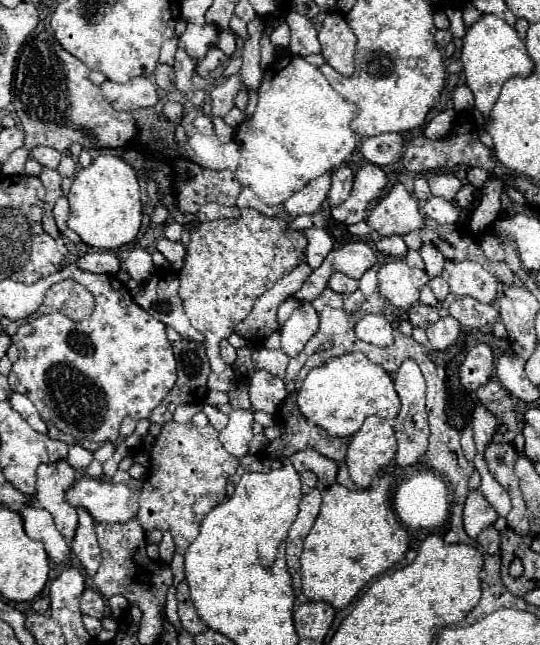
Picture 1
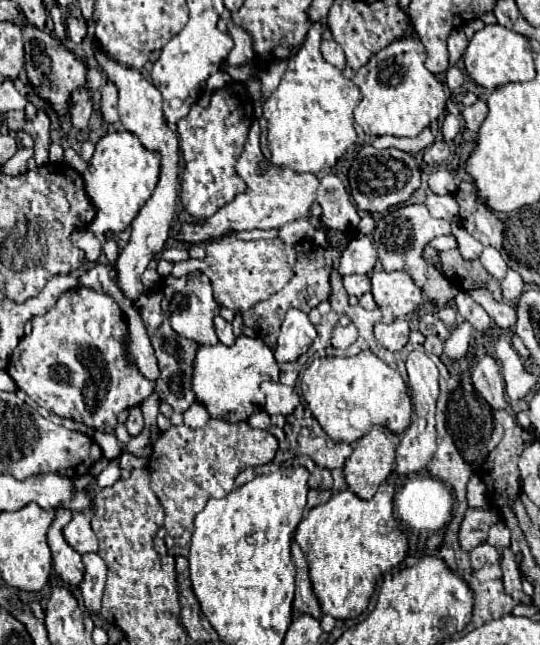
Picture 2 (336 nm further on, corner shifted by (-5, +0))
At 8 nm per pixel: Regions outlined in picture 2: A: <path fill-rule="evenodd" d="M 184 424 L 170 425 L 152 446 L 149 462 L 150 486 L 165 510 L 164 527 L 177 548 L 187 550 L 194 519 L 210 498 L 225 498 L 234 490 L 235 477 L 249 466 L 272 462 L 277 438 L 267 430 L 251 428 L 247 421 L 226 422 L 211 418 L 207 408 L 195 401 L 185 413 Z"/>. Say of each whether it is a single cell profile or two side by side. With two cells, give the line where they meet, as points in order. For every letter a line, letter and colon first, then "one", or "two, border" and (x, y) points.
A: two, border (211, 418), (201, 427), (193, 428), (184, 424)

